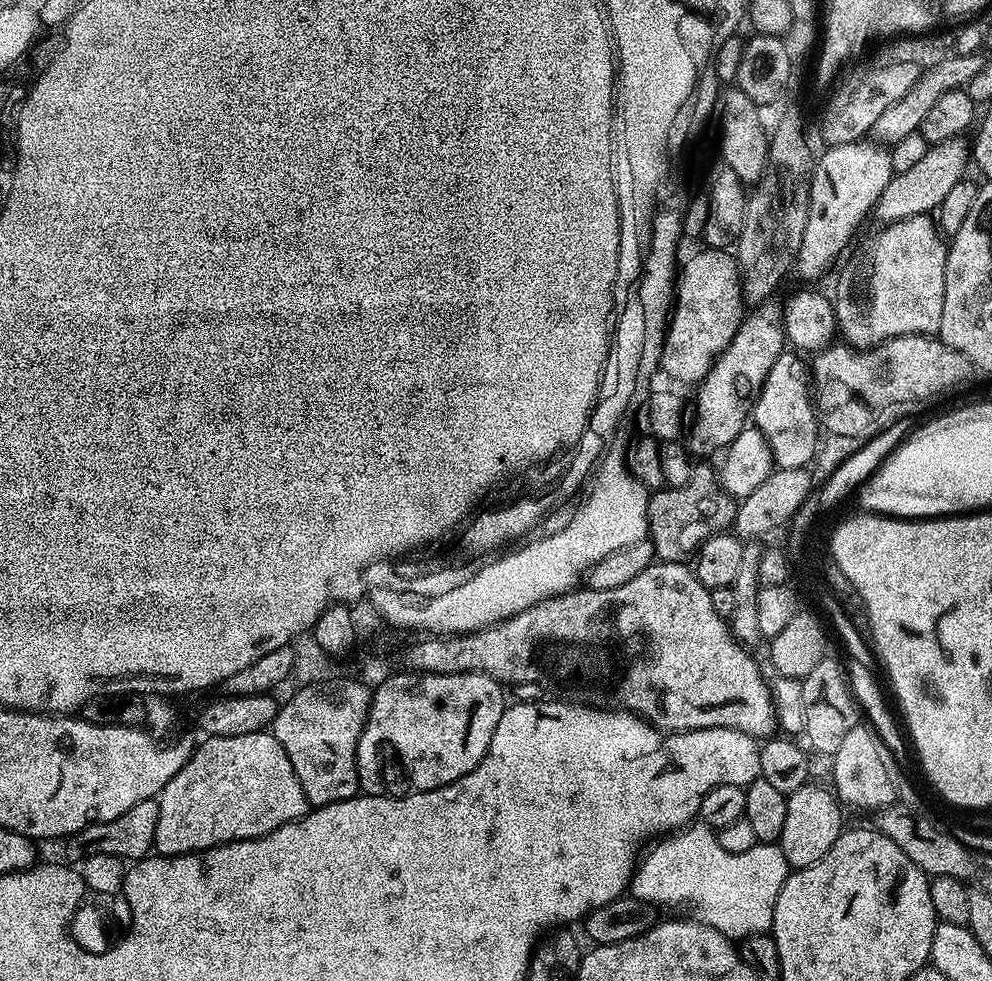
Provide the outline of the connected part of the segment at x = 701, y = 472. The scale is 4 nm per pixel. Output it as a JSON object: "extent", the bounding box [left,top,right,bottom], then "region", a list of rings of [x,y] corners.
{"extent":[647,462,737,561],"region":[[[708,462],[693,467],[686,486],[665,486],[653,491],[648,497],[647,539],[654,546],[656,560],[687,561],[705,540],[733,527],[737,507],[737,501],[720,485],[717,469],[713,465],[711,468]]]}

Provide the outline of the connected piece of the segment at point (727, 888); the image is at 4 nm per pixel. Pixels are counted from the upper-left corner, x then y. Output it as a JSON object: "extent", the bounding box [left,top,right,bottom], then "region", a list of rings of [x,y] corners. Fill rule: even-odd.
{"extent":[630,822,790,942],"region":[[[693,822],[657,839],[653,844],[656,845],[648,853],[645,851],[639,857],[636,871],[632,873],[630,892],[635,899],[653,906],[661,904],[664,908],[689,908],[692,911],[689,913],[700,923],[718,930],[733,942],[763,932],[771,933],[774,906],[790,871],[788,859],[785,858],[779,843],[758,842],[743,854],[730,854],[730,850],[722,850],[722,846],[718,846],[718,838],[713,829],[703,822]]]}

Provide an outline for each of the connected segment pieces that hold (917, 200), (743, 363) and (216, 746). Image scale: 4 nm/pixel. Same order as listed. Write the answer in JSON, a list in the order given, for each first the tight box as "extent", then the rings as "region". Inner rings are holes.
[{"extent":[874,138,970,225],"region":[[[957,138],[929,146],[926,155],[911,170],[902,170],[893,175],[892,181],[882,190],[874,209],[874,216],[884,220],[885,225],[898,220],[909,220],[912,216],[927,216],[940,207],[942,198],[950,194],[951,188],[965,179],[964,172],[970,168],[970,144],[967,139]]]},{"extent":[686,298,786,458],"region":[[[772,298],[765,300],[749,311],[752,312],[749,316],[747,313],[741,319],[728,348],[697,385],[695,420],[688,440],[686,436],[686,447],[693,457],[708,458],[716,451],[723,451],[746,427],[755,396],[764,385],[766,374],[786,348],[781,303],[774,301]]]},{"extent":[155,730,310,856],"region":[[[265,730],[256,733],[239,734],[238,737],[208,736],[205,744],[193,751],[192,757],[170,778],[170,782],[161,790],[158,803],[160,814],[158,816],[158,830],[156,831],[155,851],[161,856],[185,856],[187,852],[204,852],[207,848],[217,848],[219,844],[233,844],[235,840],[253,840],[259,836],[270,834],[276,828],[281,828],[283,824],[288,824],[291,820],[300,820],[310,810],[310,805],[306,794],[302,788],[302,782],[298,780],[298,774],[282,742],[272,735],[271,731]]]}]

